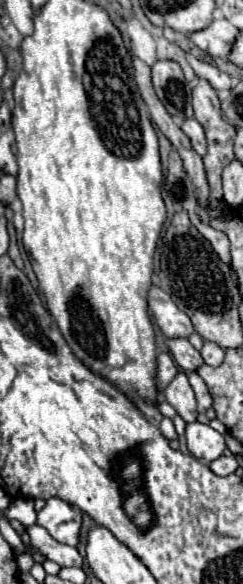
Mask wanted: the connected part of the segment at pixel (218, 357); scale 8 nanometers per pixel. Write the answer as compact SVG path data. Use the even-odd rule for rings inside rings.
M204 341L202 349L200 349L200 355L202 355L204 363L210 365L210 367L218 367L224 361L222 359L222 347L216 345L216 343L212 343L212 341Z

